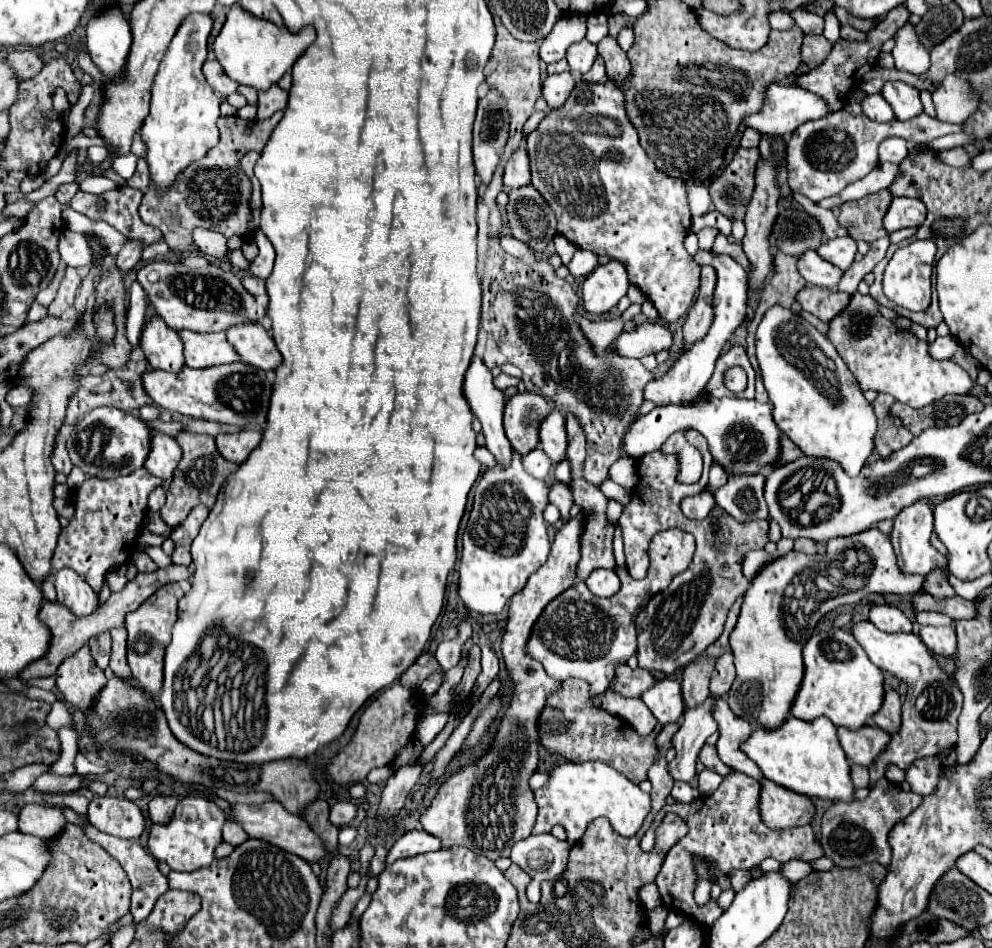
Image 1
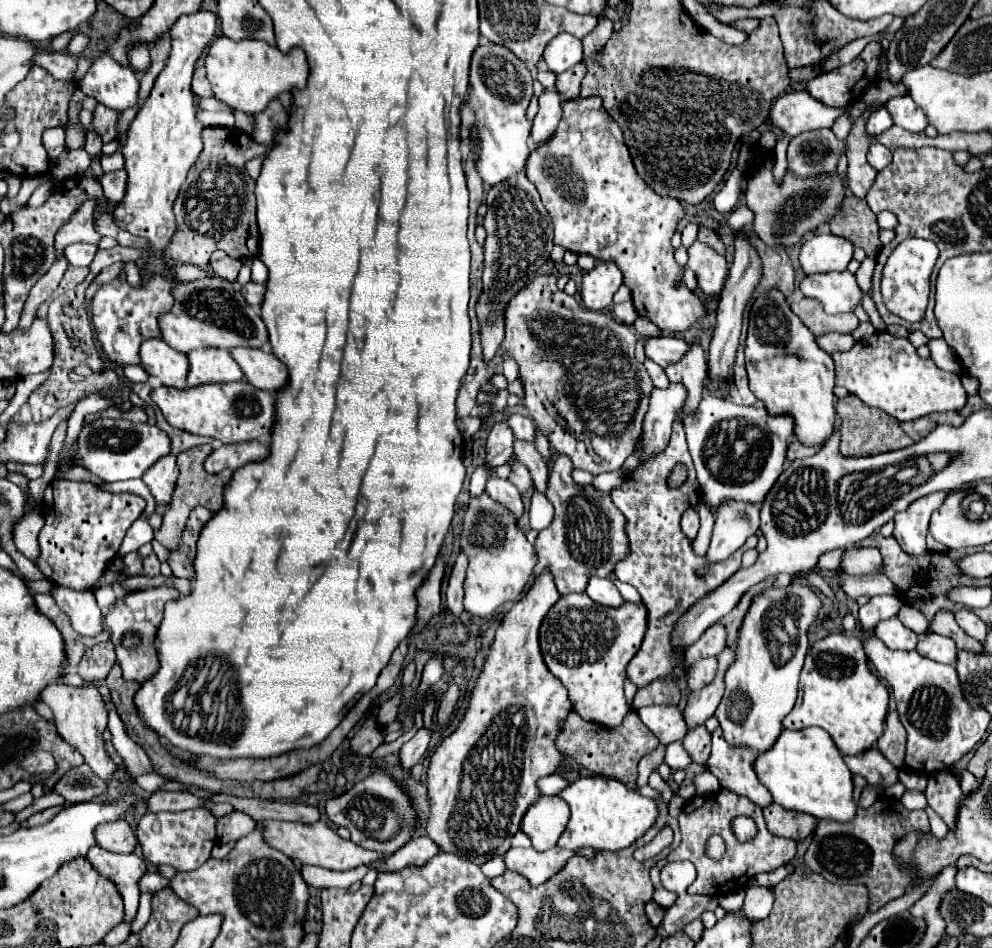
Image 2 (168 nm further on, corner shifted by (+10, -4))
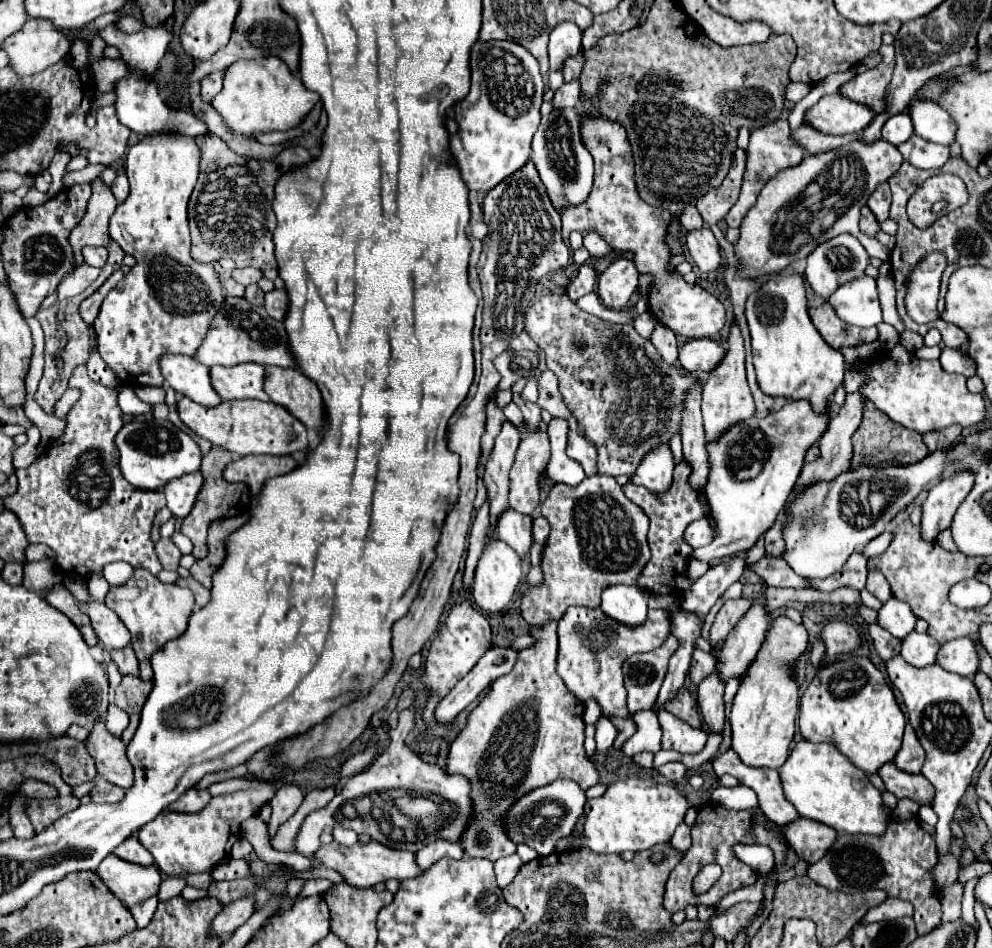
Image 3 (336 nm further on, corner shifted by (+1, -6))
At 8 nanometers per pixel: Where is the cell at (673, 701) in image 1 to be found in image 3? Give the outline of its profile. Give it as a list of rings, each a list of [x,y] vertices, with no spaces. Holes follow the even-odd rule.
[[[667,710],[657,712],[657,716],[659,716],[661,730],[663,730],[663,750],[677,750],[681,754],[695,754],[705,746],[709,734],[703,732],[701,728],[689,726],[687,722],[675,718]]]

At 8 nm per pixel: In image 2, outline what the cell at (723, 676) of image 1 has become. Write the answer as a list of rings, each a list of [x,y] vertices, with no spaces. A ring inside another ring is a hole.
[[[700,658],[686,670],[688,688],[700,690],[700,686],[706,686],[712,680],[712,674],[716,674],[716,658]]]

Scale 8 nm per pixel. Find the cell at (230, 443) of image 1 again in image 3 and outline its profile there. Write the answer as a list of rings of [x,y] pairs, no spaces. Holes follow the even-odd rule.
[[[241,456],[225,468],[225,480],[245,482],[251,494],[257,494],[265,480],[291,472],[297,462],[291,456]]]

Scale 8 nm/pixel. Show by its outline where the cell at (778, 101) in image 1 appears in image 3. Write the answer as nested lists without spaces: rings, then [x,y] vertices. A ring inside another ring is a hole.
[[[837,92],[831,96],[823,96],[815,106],[811,106],[805,112],[803,122],[823,134],[841,136],[861,132],[873,120],[873,116],[873,110],[847,100]]]

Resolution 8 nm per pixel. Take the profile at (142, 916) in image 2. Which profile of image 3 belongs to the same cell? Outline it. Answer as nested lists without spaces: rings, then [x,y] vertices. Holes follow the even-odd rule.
[[[165,878],[159,886],[159,900],[169,900],[173,896],[179,896],[179,892],[185,888],[185,878]]]

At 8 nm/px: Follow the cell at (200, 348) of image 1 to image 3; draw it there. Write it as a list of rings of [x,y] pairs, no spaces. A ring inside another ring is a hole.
[[[237,364],[237,366],[213,366],[211,384],[223,400],[269,400],[263,390],[265,370],[261,364]]]

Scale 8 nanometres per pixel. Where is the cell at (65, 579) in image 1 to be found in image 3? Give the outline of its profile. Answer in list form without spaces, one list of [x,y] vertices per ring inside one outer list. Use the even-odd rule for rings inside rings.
[[[89,600],[89,602],[77,602],[77,606],[91,618],[91,626],[97,634],[97,638],[107,648],[123,648],[129,644],[129,630],[125,624],[117,618],[113,610],[109,610],[103,602]]]

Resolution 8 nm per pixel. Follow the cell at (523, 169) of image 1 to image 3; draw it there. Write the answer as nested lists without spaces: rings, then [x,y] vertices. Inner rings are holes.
[[[477,40],[471,52],[471,92],[465,96],[465,100],[455,104],[455,118],[459,124],[459,132],[451,136],[451,154],[461,170],[461,176],[465,184],[471,190],[477,190],[481,194],[493,190],[501,180],[517,172],[517,168],[523,168],[529,162],[531,152],[531,140],[537,132],[537,124],[541,122],[541,98],[543,98],[543,76],[539,72],[537,60],[519,44],[507,42],[507,40]],[[505,110],[527,110],[523,114],[511,116]]]

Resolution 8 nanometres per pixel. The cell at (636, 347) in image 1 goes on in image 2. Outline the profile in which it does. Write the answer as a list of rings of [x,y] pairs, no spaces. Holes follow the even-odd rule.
[[[660,336],[660,338],[650,338],[644,344],[644,352],[650,360],[660,364],[662,368],[678,362],[688,354],[690,346],[676,336]]]

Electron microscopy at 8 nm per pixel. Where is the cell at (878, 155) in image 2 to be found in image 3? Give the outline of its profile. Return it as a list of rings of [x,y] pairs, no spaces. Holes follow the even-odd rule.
[[[855,140],[847,146],[807,156],[801,164],[781,170],[759,192],[757,204],[741,222],[741,238],[735,244],[743,276],[759,278],[783,270],[799,258],[807,258],[821,242],[839,234],[857,236],[859,210],[879,182],[889,180],[901,166],[901,152],[879,140],[871,146]]]

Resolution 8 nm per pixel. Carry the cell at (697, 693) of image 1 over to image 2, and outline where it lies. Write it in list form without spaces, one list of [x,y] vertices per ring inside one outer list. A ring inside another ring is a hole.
[[[722,622],[712,624],[700,640],[696,640],[686,654],[686,666],[696,662],[696,658],[706,658],[706,656],[716,656],[722,648],[726,646],[726,626]]]

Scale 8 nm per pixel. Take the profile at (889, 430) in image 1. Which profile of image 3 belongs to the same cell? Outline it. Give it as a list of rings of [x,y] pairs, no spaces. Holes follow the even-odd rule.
[[[865,402],[863,420],[853,434],[853,464],[855,466],[877,466],[877,464],[915,464],[923,460],[929,450],[925,448],[921,434],[913,432],[893,420],[889,420],[881,410],[875,408],[873,402]]]

